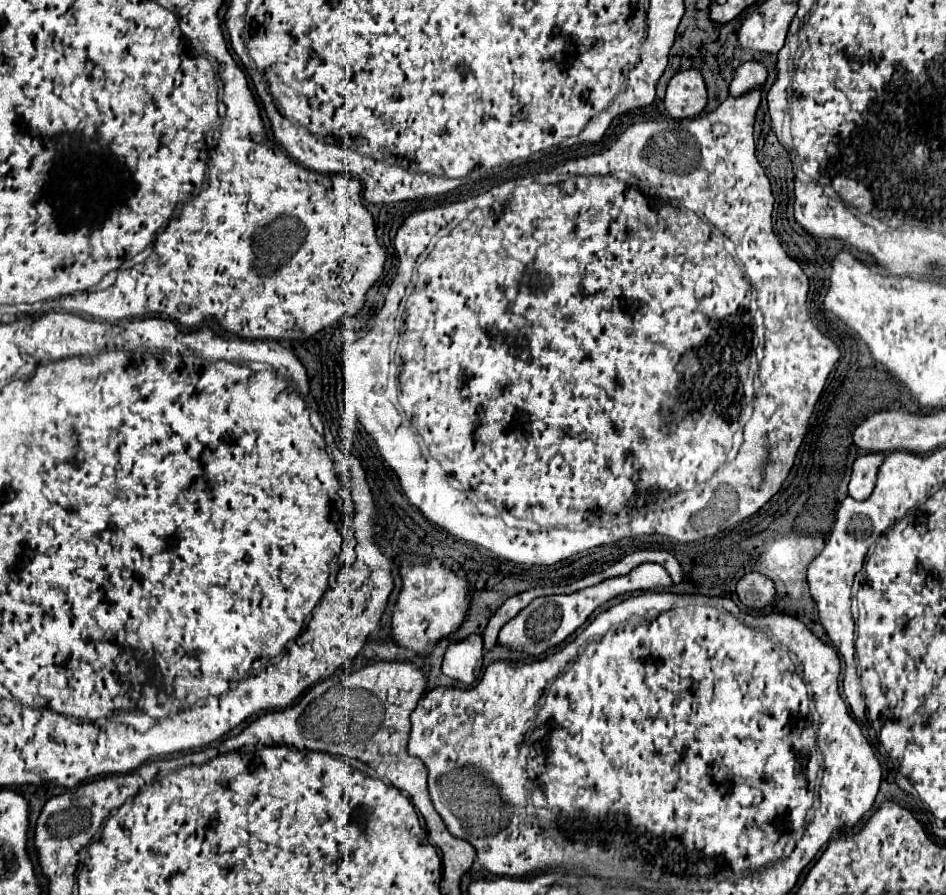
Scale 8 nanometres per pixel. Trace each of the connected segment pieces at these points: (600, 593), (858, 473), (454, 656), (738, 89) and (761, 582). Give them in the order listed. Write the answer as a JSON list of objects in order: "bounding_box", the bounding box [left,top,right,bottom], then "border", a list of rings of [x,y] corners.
[{"bounding_box":[498,563,672,657],"border":[[[642,563],[638,567],[634,567],[630,573],[626,575],[618,575],[618,577],[610,577],[604,579],[598,585],[574,591],[570,595],[548,595],[548,597],[538,597],[534,599],[528,607],[524,607],[524,611],[520,611],[514,619],[510,619],[502,629],[500,629],[500,637],[498,641],[502,645],[508,645],[516,651],[522,651],[522,655],[526,657],[540,657],[542,653],[546,653],[550,647],[558,645],[560,641],[564,641],[570,633],[574,633],[590,615],[596,607],[600,607],[602,603],[606,603],[608,599],[612,599],[614,595],[620,593],[628,593],[628,591],[644,591],[644,589],[658,589],[658,587],[670,587],[672,579],[670,575],[664,571],[664,567],[656,565],[656,563]]]},{"bounding_box":[850,453,884,501],"border":[[[868,453],[868,455],[860,455],[854,465],[852,465],[852,477],[850,477],[850,497],[862,501],[866,499],[866,495],[872,493],[872,487],[876,483],[876,471],[880,467],[880,463],[884,461],[882,453]]]},{"bounding_box":[442,633,484,685],"border":[[[476,633],[450,643],[442,661],[442,673],[464,685],[472,685],[482,671],[482,651],[484,643]]]},{"bounding_box":[730,61,768,95],"border":[[[746,61],[734,71],[734,79],[730,85],[730,95],[742,95],[752,87],[764,83],[768,77],[768,69],[762,61]]]},{"bounding_box":[736,573,774,609],"border":[[[746,573],[738,585],[736,585],[736,593],[740,597],[740,601],[748,607],[748,609],[762,609],[764,605],[768,605],[774,597],[774,583],[762,575],[762,573]]]}]

